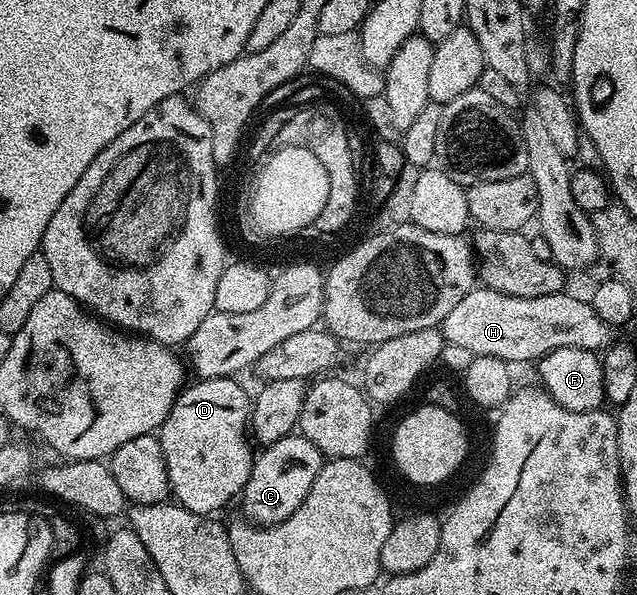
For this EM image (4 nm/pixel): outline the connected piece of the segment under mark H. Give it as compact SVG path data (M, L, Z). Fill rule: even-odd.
M475 287L448 311L442 320L443 338L460 347L468 347L475 357L499 357L501 361L537 362L547 353L560 347L580 347L594 349L611 344L611 326L596 315L589 300L569 297L569 292L540 295L536 299L524 299L504 295L500 291L492 291L485 287Z

